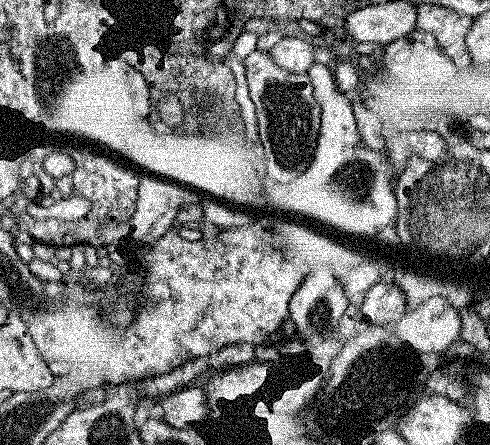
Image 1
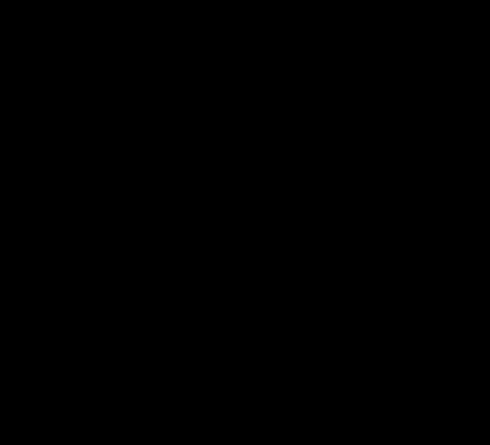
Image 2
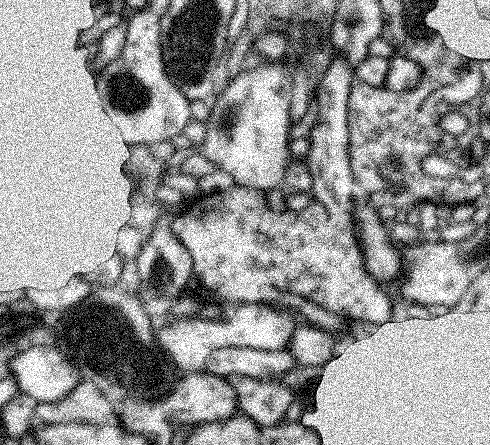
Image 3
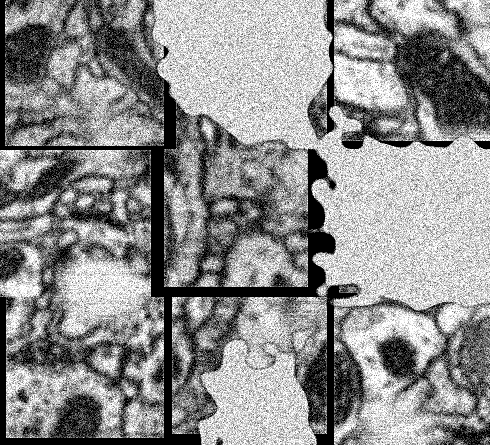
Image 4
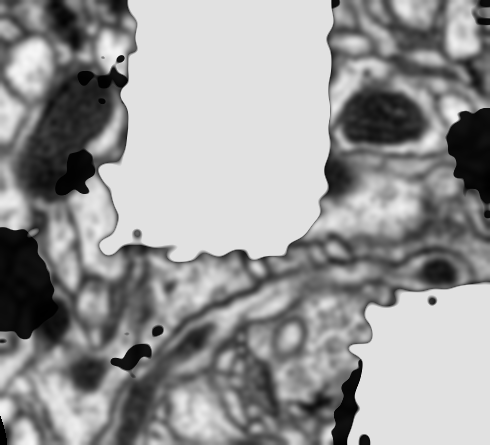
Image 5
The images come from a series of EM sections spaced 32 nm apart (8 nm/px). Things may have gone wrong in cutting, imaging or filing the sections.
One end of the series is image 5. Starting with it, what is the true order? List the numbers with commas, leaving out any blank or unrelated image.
5, 4, 3, 1

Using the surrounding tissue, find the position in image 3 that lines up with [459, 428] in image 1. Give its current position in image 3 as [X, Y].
[15, 375]

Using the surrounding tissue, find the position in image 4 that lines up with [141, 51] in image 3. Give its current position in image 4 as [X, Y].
[379, 396]

